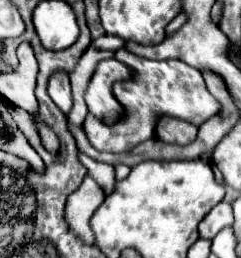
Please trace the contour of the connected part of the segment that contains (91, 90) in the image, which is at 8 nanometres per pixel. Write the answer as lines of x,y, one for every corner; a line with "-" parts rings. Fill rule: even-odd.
109,58
101,60
89,80
89,88
85,92
85,102
89,112
105,124
113,124
123,118
123,106
115,100
111,86
117,80
133,78
133,70
123,62

